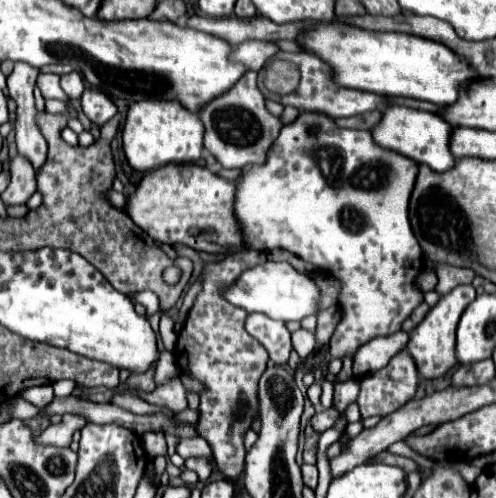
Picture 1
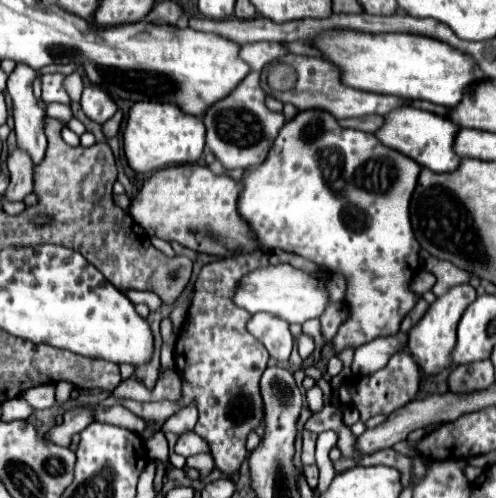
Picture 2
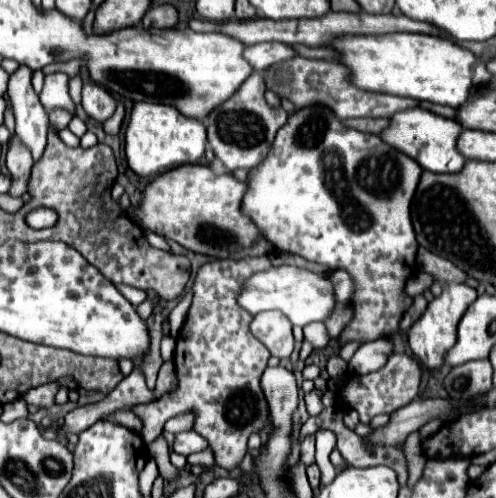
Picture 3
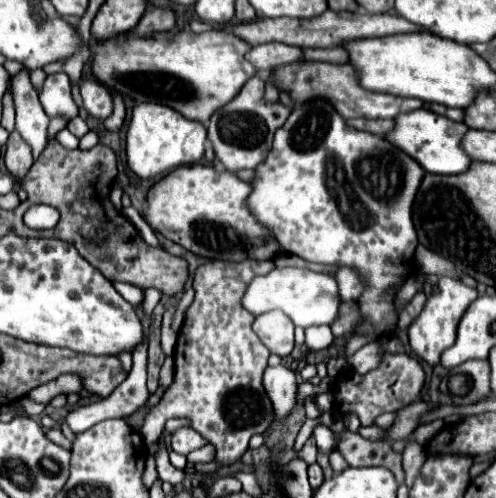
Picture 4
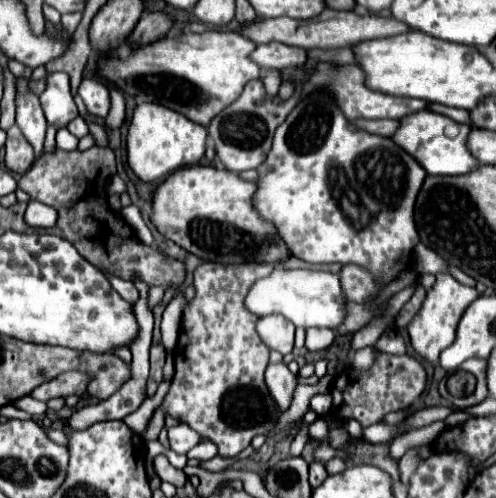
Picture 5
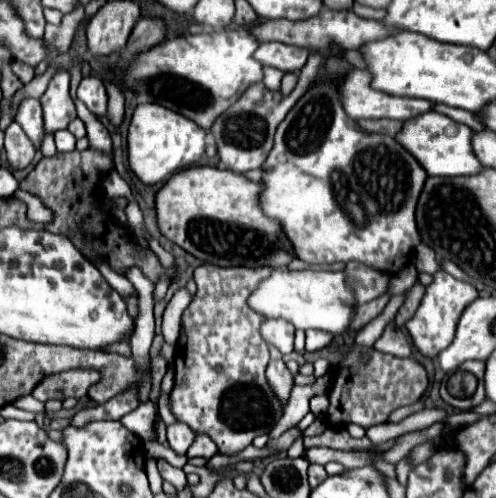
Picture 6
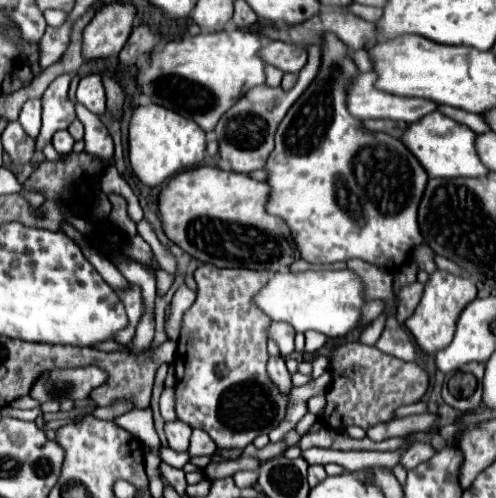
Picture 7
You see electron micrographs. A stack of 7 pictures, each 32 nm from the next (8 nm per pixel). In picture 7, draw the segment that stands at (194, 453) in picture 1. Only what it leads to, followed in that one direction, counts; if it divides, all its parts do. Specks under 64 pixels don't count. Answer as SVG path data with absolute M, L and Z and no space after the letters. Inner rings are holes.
M174 420L174 422L166 422L166 438L170 442L170 448L176 452L186 452L188 444L190 444L190 432L192 428L188 428L188 424L184 424L182 420Z

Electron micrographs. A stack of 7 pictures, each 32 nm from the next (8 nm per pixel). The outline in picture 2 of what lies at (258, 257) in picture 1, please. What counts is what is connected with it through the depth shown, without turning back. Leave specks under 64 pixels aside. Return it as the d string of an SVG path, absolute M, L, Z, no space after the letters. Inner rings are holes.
M254 252L250 256L232 256L216 260L202 268L196 280L196 294L192 306L186 314L184 326L174 346L174 362L184 388L184 400L180 404L146 404L136 400L118 400L120 406L150 422L148 430L142 434L144 438L158 432L164 420L168 420L180 408L188 406L190 400L196 400L200 416L194 432L208 442L216 468L224 474L236 474L240 470L244 458L248 456L246 436L264 420L258 382L268 362L268 350L246 330L250 314L244 308L238 308L230 298L244 274L266 264L266 254Z

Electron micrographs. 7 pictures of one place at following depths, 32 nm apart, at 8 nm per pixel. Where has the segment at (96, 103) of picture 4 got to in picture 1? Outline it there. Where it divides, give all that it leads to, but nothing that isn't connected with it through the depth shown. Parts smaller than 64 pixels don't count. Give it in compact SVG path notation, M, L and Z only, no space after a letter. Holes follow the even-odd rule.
M98 88L84 90L84 94L82 94L82 110L98 126L104 126L118 112L114 102L104 92L100 92Z

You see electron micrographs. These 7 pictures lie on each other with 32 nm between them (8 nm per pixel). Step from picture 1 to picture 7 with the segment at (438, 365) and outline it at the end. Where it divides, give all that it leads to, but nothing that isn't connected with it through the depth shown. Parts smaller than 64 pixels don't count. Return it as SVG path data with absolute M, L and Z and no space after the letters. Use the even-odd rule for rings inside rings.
M436 270L428 284L424 286L424 296L416 308L416 312L406 320L406 328L414 336L414 342L424 354L434 356L438 350L446 348L452 342L456 320L468 302L476 298L476 286L468 276L454 276L444 270Z

